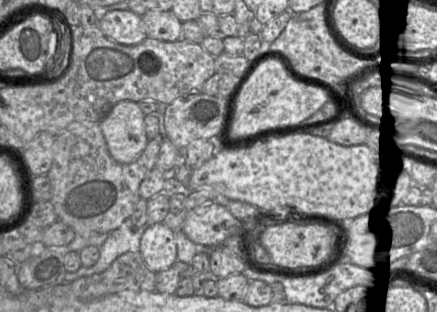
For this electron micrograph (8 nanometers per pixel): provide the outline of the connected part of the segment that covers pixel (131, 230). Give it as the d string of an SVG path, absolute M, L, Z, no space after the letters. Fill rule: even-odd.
M124 221L116 230L109 233L106 241L100 246L98 261L91 267L81 267L74 273L66 272L63 282L99 274L110 267L113 261L127 252L139 251L141 237L149 224L145 227L137 226L135 222Z

